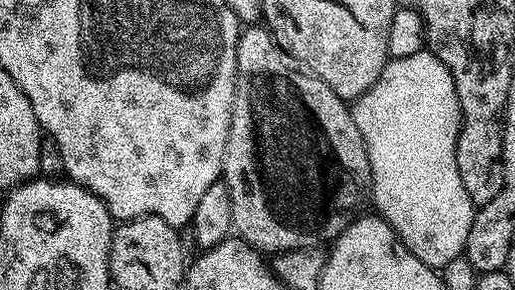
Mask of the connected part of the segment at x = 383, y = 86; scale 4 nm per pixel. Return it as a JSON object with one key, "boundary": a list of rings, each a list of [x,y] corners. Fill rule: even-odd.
{"boundary":[[[429,50],[408,54],[408,58],[387,59],[380,78],[364,95],[353,101],[350,108],[356,130],[366,143],[370,163],[370,190],[377,215],[396,230],[398,241],[424,266],[443,270],[466,251],[468,230],[476,206],[460,182],[456,170],[456,142],[462,129],[462,111],[456,98],[456,86],[448,66],[440,62]]]}

